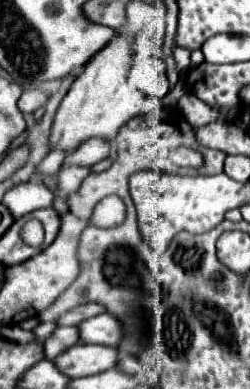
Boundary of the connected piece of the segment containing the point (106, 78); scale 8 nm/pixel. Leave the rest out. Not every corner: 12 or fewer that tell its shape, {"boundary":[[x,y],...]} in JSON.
{"boundary":[[117,30],[77,76],[51,150],[113,146],[161,102],[127,86],[131,38]]}

